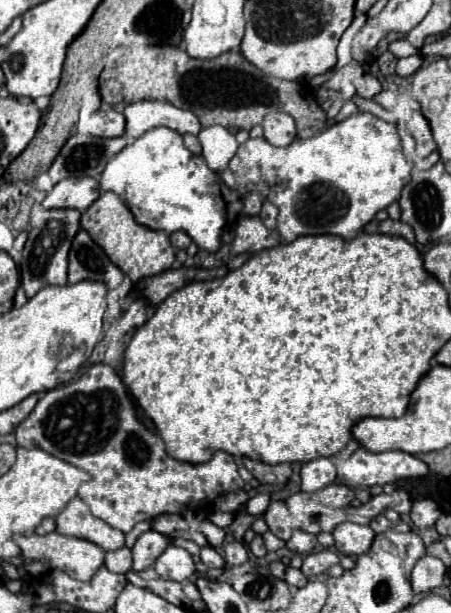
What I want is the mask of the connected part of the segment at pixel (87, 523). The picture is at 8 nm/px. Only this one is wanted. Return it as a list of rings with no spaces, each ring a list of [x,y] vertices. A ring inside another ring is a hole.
[[[73,498],[65,510],[55,518],[57,532],[67,536],[85,538],[97,546],[101,546],[105,552],[117,550],[125,546],[125,534],[121,530],[111,528],[103,520],[95,518],[89,512],[89,506],[81,498]]]

